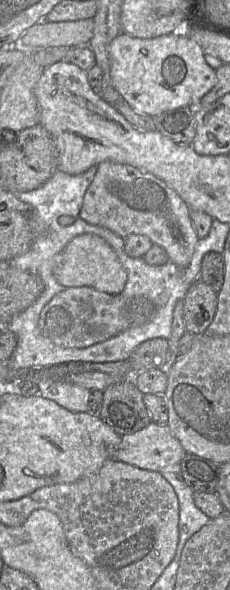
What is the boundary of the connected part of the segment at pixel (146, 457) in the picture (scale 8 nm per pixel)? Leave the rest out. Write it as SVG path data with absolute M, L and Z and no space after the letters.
M151 422L133 434L122 436L111 459L161 473L168 467L179 465L185 455L185 450L167 425Z

